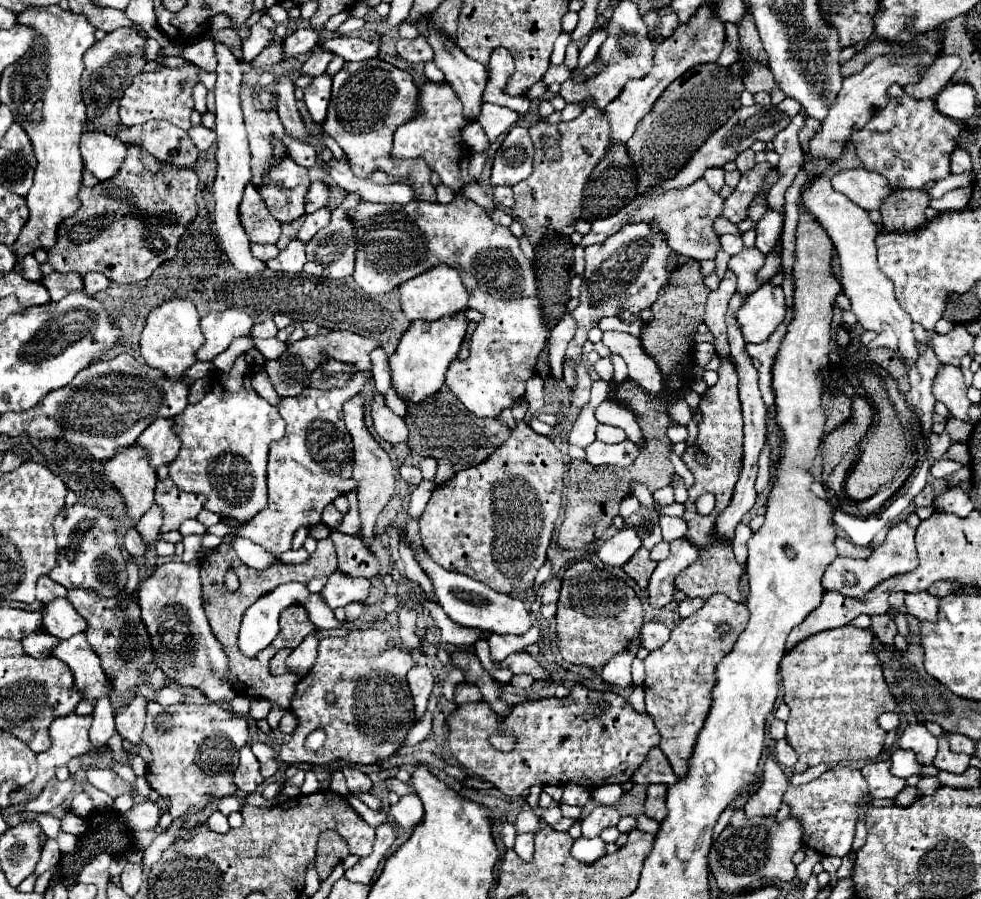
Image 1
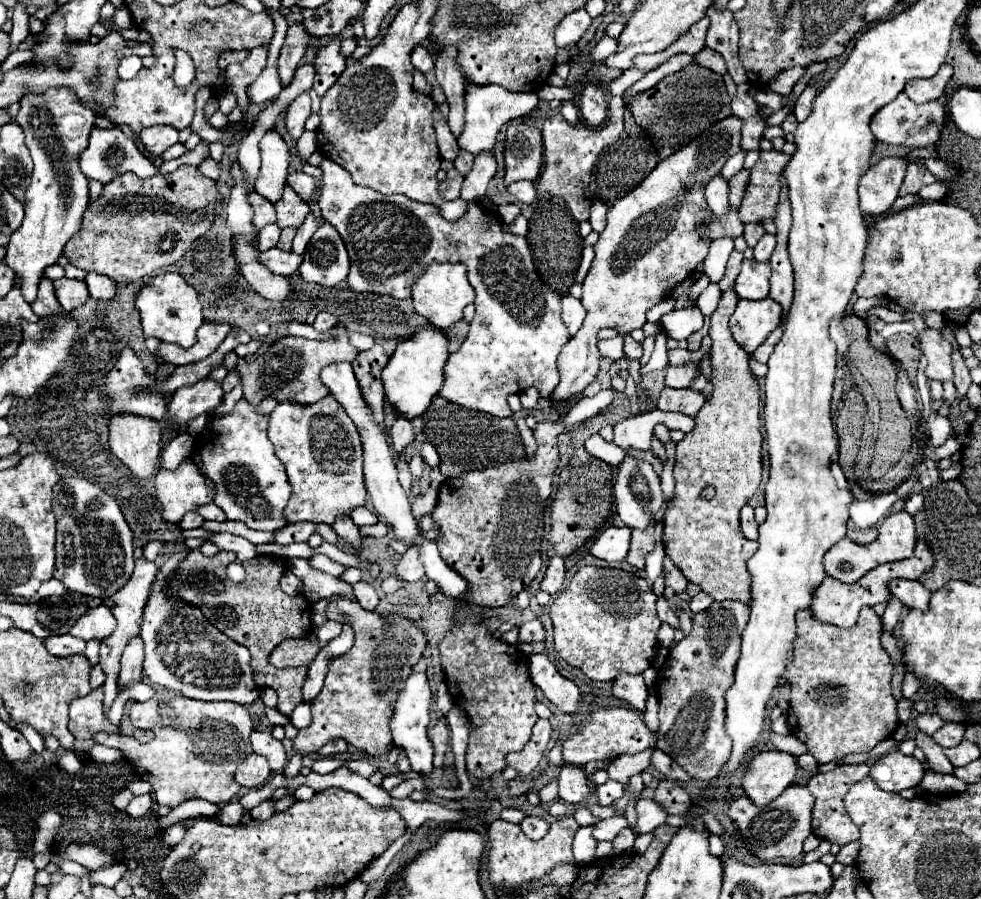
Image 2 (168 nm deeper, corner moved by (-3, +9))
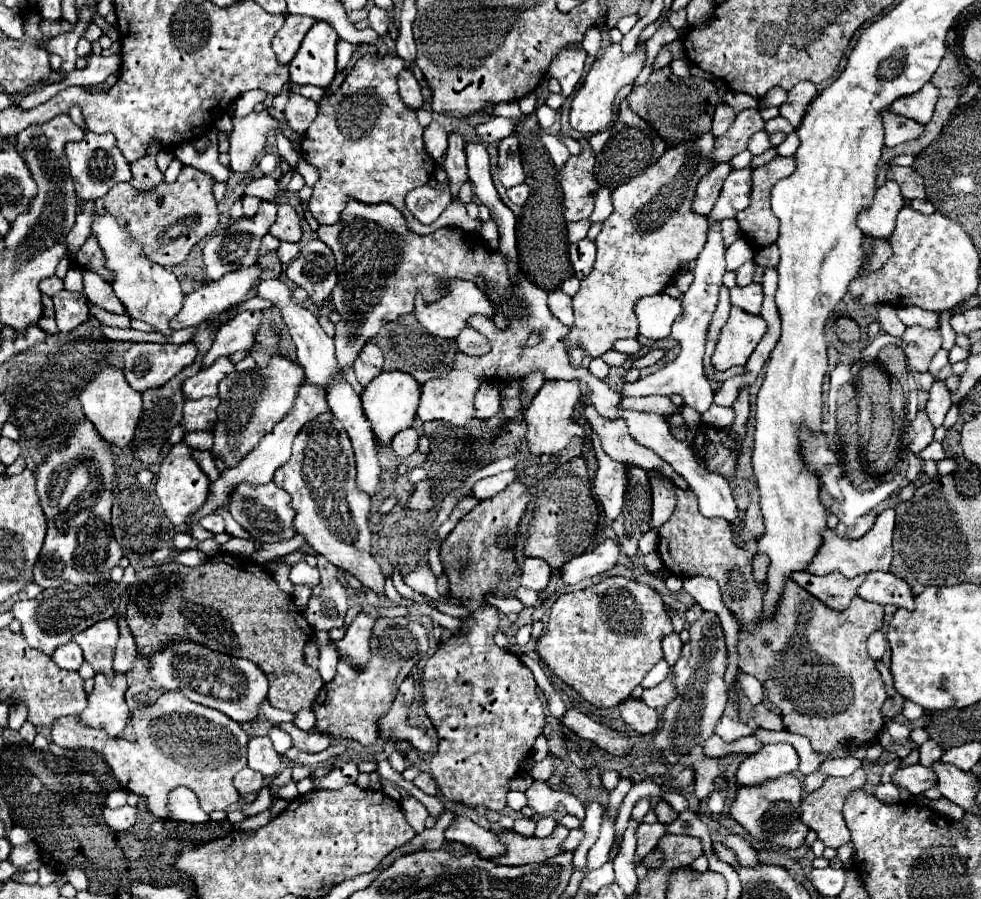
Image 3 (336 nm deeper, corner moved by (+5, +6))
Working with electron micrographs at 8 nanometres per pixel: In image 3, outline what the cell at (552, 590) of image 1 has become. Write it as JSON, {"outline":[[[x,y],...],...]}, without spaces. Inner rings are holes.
{"outline":[[[528,557],[522,565],[522,577],[520,577],[520,585],[526,589],[534,589],[534,591],[544,591],[550,579],[550,565],[546,561],[540,559],[532,559]]]}

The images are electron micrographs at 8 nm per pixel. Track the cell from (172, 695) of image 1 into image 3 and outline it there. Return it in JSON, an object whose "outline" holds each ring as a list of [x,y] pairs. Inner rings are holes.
{"outline":[[[114,619],[98,621],[96,625],[84,629],[84,633],[76,633],[76,637],[72,637],[72,641],[76,641],[82,647],[84,659],[94,667],[94,671],[104,673],[112,681],[112,677],[114,677],[112,653],[116,649],[116,641],[118,641],[116,621]]]}

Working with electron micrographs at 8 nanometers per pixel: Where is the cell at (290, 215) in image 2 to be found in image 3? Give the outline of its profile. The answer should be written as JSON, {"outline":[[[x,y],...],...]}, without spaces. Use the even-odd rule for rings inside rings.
{"outline":[[[284,203],[278,207],[278,217],[276,217],[270,233],[274,237],[278,237],[280,241],[298,241],[300,239],[300,235],[302,235],[300,217],[292,205]]]}

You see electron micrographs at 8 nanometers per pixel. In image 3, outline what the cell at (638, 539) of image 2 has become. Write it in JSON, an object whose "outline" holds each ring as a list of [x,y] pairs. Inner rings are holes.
{"outline":[[[630,467],[630,485],[626,491],[626,503],[624,503],[624,511],[620,517],[616,517],[614,521],[614,533],[618,535],[620,541],[620,551],[626,557],[634,557],[638,553],[638,541],[640,537],[650,529],[648,521],[652,519],[652,489],[648,483],[648,477],[644,473],[644,469],[640,467]]]}

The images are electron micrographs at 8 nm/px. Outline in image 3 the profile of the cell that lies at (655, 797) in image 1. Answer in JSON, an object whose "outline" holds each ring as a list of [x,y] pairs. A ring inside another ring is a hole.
{"outline":[[[660,801],[658,805],[656,805],[656,815],[658,815],[658,821],[660,823],[672,823],[676,817],[678,817],[678,813],[666,803],[666,801]]]}

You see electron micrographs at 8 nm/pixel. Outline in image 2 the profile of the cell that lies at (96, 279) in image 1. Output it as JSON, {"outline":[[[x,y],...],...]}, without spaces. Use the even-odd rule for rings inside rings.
{"outline":[[[88,274],[86,278],[90,296],[96,300],[112,300],[116,296],[116,282],[112,282],[110,278],[104,278],[102,274]]]}

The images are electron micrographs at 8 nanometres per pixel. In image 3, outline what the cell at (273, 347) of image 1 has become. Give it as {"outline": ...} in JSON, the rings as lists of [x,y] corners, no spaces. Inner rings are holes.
{"outline":[[[246,311],[238,313],[234,319],[224,323],[212,341],[210,351],[204,355],[202,369],[212,365],[218,357],[226,357],[238,351],[248,351],[254,345],[254,333],[260,325],[262,313],[260,311]]]}

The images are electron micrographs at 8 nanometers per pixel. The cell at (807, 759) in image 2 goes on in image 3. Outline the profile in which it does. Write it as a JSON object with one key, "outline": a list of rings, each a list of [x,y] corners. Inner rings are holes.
{"outline":[[[848,755],[848,757],[840,757],[840,759],[826,759],[816,771],[820,773],[828,773],[828,775],[852,775],[856,767],[860,767],[862,761]]]}

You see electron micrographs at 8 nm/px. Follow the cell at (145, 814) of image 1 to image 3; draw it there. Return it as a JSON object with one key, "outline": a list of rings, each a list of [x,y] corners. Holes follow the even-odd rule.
{"outline":[[[124,805],[120,809],[108,809],[106,807],[104,809],[104,821],[116,831],[126,831],[134,825],[136,813],[138,813],[136,805]]]}

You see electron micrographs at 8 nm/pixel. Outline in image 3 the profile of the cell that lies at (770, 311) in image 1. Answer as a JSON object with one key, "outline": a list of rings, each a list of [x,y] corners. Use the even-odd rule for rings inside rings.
{"outline":[[[732,307],[730,319],[722,327],[712,355],[714,369],[726,371],[732,365],[744,365],[764,333],[766,325],[760,315],[744,313],[742,309]]]}

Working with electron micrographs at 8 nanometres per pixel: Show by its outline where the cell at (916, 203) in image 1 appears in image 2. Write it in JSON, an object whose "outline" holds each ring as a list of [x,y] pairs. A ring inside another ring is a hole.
{"outline":[[[910,162],[908,168],[906,168],[906,176],[904,176],[902,188],[900,188],[900,196],[918,194],[918,190],[920,190],[924,184],[932,184],[932,182],[936,182],[936,178],[930,174],[930,170],[928,170],[924,164]]]}

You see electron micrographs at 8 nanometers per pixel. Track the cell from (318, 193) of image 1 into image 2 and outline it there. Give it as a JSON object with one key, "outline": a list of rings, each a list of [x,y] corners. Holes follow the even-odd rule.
{"outline":[[[292,172],[286,176],[286,184],[306,202],[312,202],[314,190],[316,190],[316,180],[304,172]]]}

